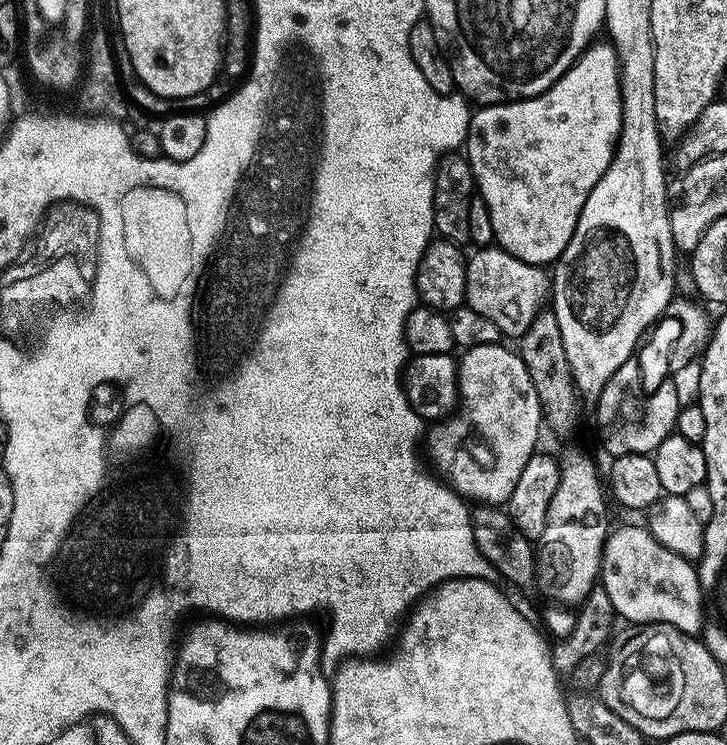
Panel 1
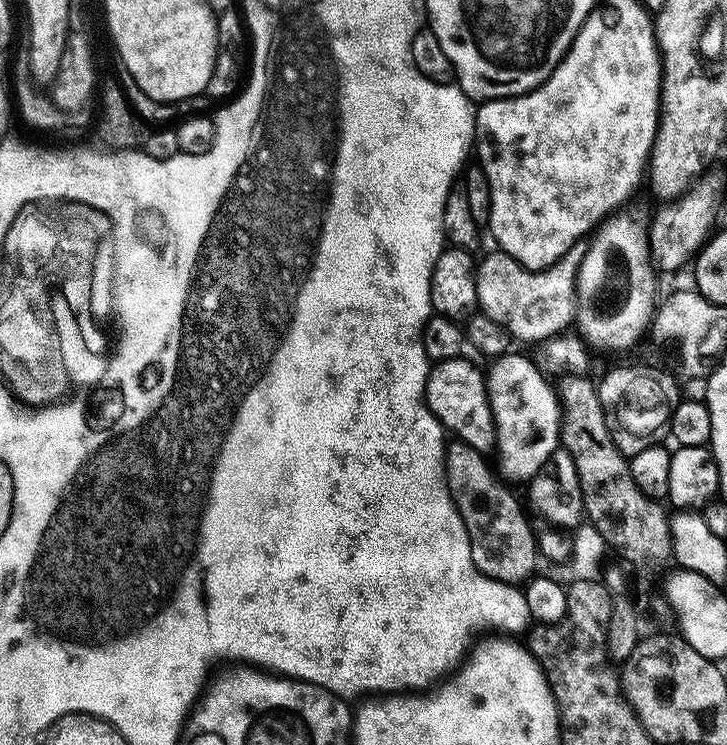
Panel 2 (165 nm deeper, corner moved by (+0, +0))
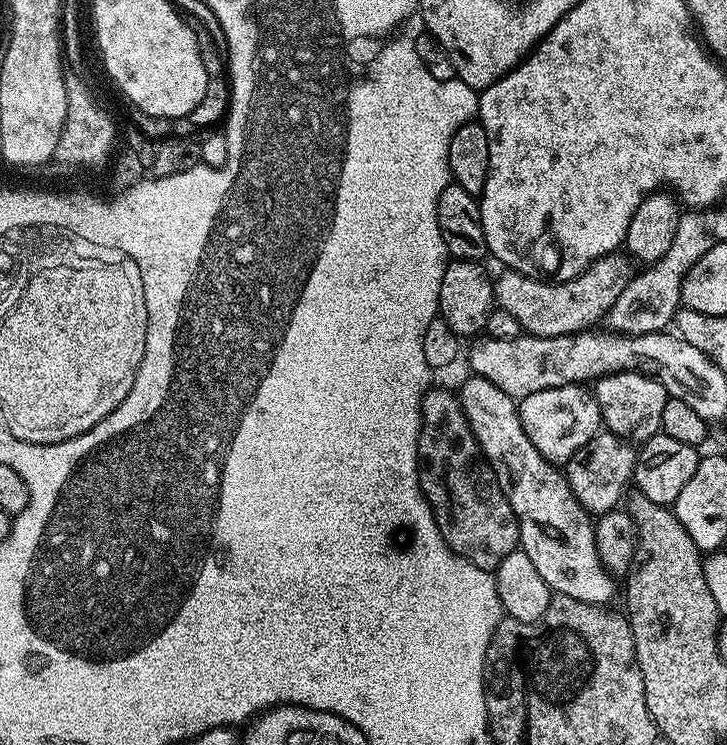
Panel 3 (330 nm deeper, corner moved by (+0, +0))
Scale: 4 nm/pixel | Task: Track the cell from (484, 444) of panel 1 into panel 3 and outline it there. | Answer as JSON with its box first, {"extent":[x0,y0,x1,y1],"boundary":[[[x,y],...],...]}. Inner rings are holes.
{"extent":[519,384,601,465],"boundary":[[[567,384],[550,390],[538,390],[538,394],[530,394],[519,401],[520,421],[526,430],[526,438],[534,442],[538,454],[546,457],[551,464],[567,465],[569,458],[601,431],[598,402],[595,395],[586,389],[579,384]]]}

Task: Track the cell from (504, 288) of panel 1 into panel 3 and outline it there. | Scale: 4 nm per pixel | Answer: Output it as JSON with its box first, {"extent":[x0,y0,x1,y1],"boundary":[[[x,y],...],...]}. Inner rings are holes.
{"extent":[494,250,634,336],"boundary":[[[617,250],[611,252],[608,256],[603,256],[602,258],[598,258],[588,269],[582,273],[581,276],[575,276],[573,280],[561,280],[559,282],[549,282],[544,278],[537,278],[535,276],[527,276],[526,274],[522,274],[521,272],[513,272],[511,270],[501,271],[501,276],[498,275],[494,280],[494,300],[499,307],[505,308],[507,312],[510,314],[514,314],[514,318],[518,318],[518,322],[520,323],[521,329],[527,335],[530,336],[569,336],[571,332],[582,332],[588,329],[591,329],[593,326],[599,325],[596,324],[605,319],[611,308],[614,306],[615,302],[618,301],[619,295],[625,290],[626,286],[628,286],[632,280],[634,275],[634,267],[632,268],[632,264],[634,265],[634,260],[631,255],[625,254],[623,251]]]}

